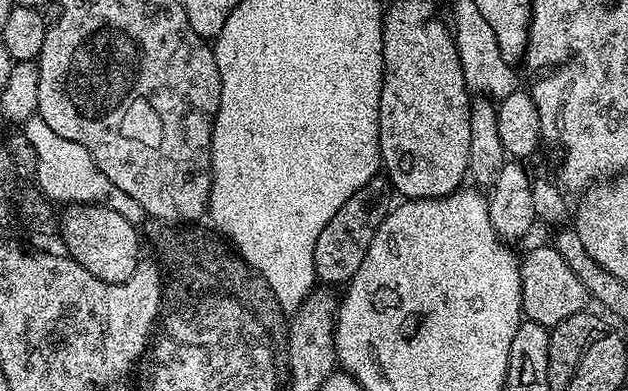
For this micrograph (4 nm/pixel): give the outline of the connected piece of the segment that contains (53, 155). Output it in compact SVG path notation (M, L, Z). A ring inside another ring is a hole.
M33 115L26 122L24 131L31 149L34 150L34 159L38 162L37 190L41 191L47 199L58 205L90 203L94 207L107 207L120 213L120 217L135 225L141 224L141 219L147 218L146 210L140 204L132 201L132 197L128 197L124 189L112 185L112 181L104 177L96 161L92 161L92 153L88 153L84 145L76 141L68 141L68 137L60 137L60 133L55 133L38 115Z

